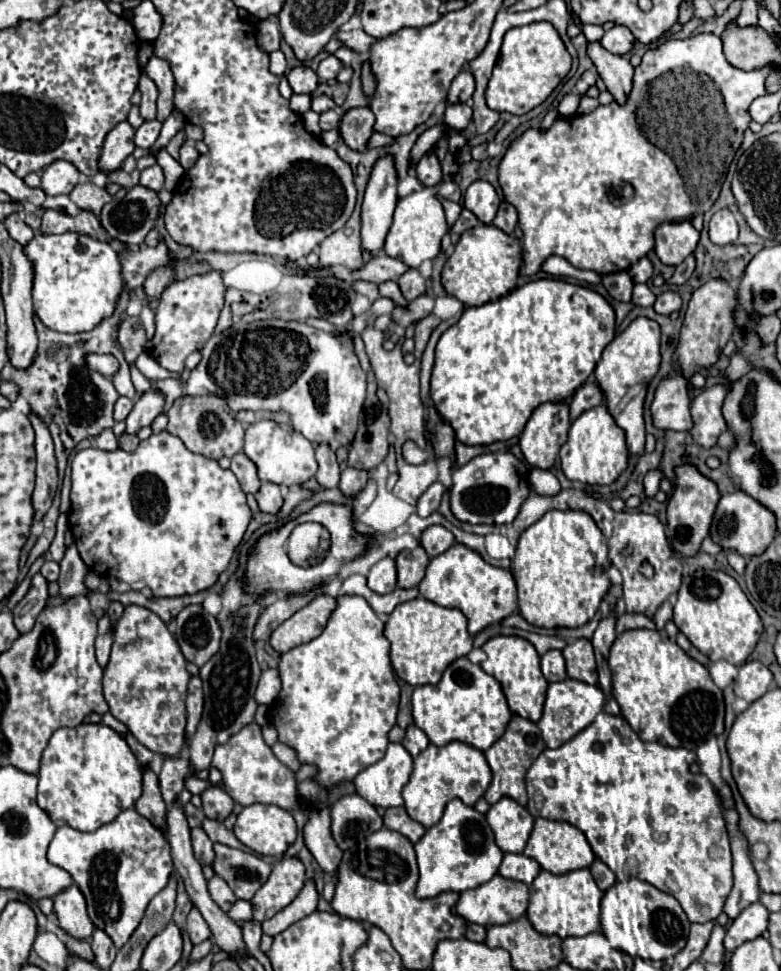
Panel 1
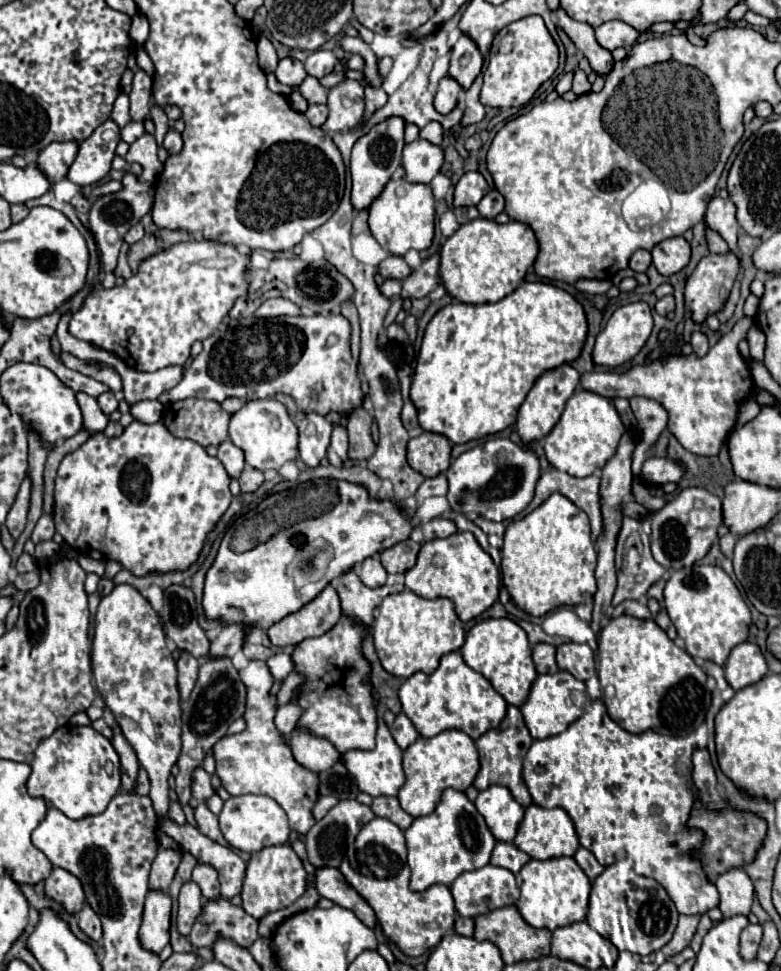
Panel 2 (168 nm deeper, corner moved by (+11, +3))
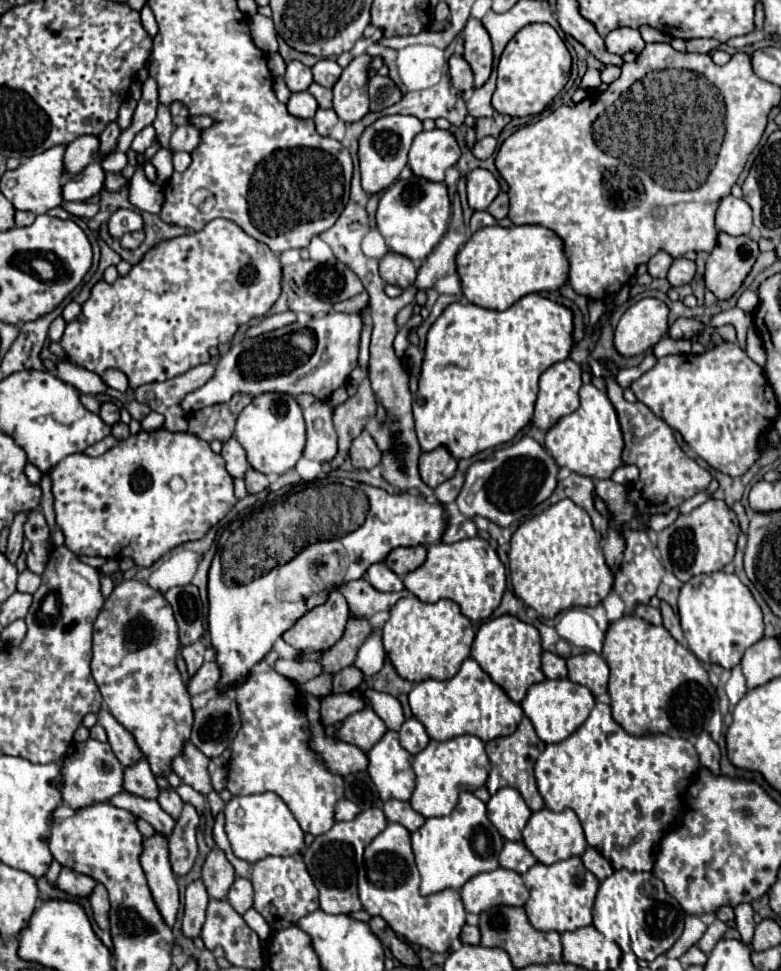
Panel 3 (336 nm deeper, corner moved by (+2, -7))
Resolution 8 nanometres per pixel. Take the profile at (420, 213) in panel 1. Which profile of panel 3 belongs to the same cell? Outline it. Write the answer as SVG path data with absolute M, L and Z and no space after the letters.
M411 177L409 181L397 179L379 199L377 229L391 251L409 259L425 259L441 241L449 215L451 201L445 183L433 183L421 177Z

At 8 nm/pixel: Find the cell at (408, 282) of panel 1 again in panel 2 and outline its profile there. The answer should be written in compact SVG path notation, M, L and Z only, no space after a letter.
M388 255L380 265L378 265L378 273L384 277L384 279L398 279L398 281L404 281L408 277L408 271L412 271L406 261L398 255Z

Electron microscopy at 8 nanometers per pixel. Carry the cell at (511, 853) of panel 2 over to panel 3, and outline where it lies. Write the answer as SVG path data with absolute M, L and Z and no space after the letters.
M507 841L501 855L499 855L499 865L503 869L511 869L511 871L515 871L519 875L525 875L529 871L529 867L533 867L535 863L537 863L537 859L519 841L515 841L515 843Z

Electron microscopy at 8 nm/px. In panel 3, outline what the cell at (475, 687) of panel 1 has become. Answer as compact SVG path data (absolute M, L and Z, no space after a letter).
M465 659L459 673L449 681L421 681L409 693L409 705L417 721L427 729L427 735L435 741L449 741L459 735L475 735L483 743L509 735L517 729L523 709L513 703L507 693L493 683L493 679L477 665L475 659Z

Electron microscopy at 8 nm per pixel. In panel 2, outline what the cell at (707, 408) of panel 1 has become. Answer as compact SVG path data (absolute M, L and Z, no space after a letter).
M742 317L716 345L708 349L704 357L690 353L688 357L666 355L644 365L634 365L626 373L594 371L582 377L582 387L596 391L604 397L646 397L658 401L668 411L668 429L680 441L680 445L696 455L718 455L728 447L728 437L736 425L738 409L754 393L754 379L746 359L738 351L738 343L746 337L746 331L754 325L750 317Z

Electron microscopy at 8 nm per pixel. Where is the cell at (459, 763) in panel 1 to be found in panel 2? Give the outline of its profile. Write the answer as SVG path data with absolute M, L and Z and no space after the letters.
M448 729L438 733L436 737L418 737L406 751L404 751L404 773L406 783L398 793L400 805L404 811L408 811L412 817L422 817L434 811L438 805L442 791L448 787L454 789L466 789L472 785L476 773L478 773L478 751L474 741L458 729Z

